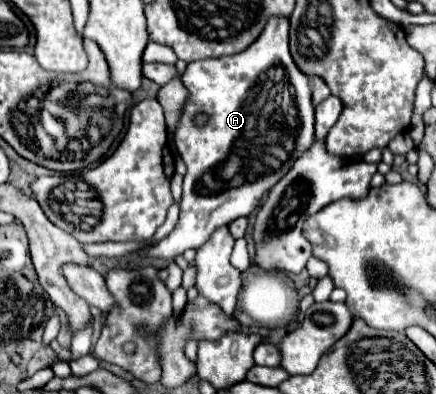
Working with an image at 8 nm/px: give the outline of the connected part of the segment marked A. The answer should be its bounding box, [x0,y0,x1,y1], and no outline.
[140,18,314,260]

